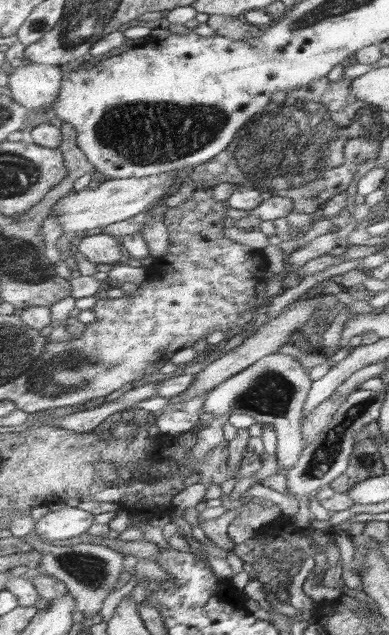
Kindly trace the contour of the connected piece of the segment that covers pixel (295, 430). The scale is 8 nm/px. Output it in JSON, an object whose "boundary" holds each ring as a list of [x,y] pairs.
{"boundary":[[[274,353],[266,355],[257,363],[241,373],[218,385],[208,393],[202,413],[212,420],[233,413],[249,415],[257,423],[269,423],[278,435],[276,452],[277,462],[287,471],[295,467],[306,448],[303,439],[302,422],[304,407],[313,379],[309,377],[309,369],[301,365],[294,356]]]}

